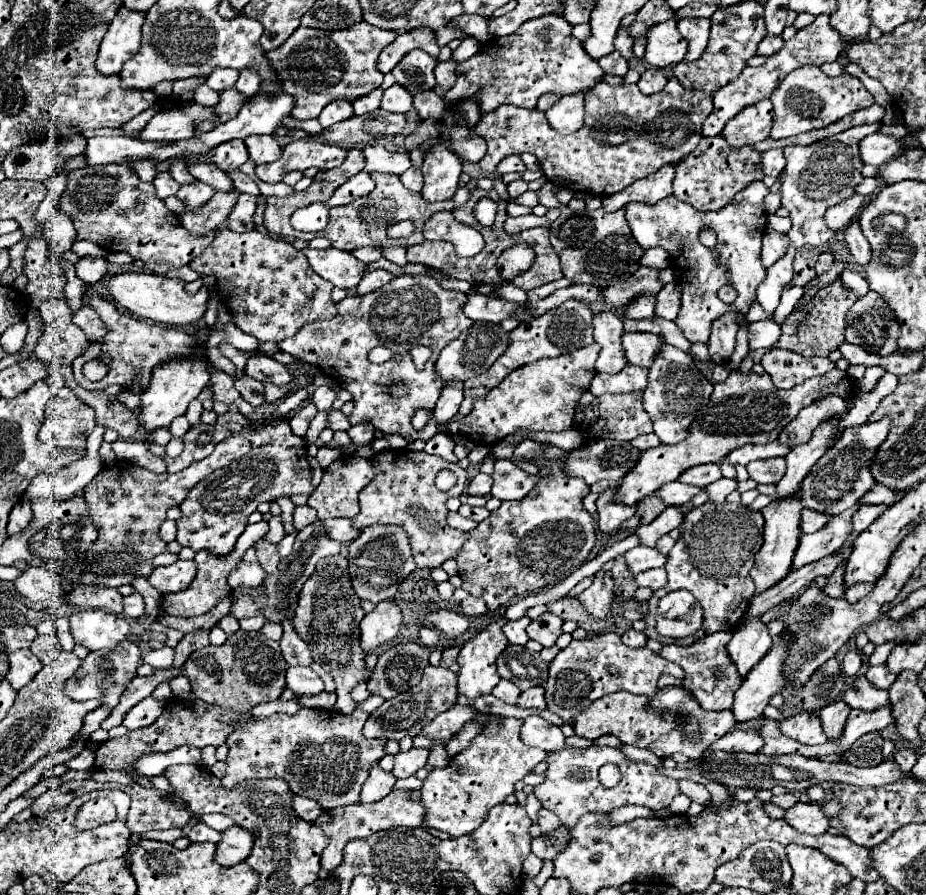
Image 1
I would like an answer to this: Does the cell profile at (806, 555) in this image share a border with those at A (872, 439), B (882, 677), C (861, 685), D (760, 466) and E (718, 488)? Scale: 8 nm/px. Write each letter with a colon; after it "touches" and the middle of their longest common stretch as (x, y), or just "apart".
A: touches (845, 510)
B: apart
C: apart
D: apart
E: apart

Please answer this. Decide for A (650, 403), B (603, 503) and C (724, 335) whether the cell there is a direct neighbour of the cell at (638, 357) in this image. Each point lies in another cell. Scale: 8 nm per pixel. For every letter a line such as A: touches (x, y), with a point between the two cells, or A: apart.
A: touches (656, 352)
B: apart
C: apart

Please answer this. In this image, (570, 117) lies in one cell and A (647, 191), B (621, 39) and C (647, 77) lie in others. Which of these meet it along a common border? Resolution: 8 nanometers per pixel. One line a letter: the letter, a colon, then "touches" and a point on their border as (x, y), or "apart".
A: apart
B: apart
C: apart

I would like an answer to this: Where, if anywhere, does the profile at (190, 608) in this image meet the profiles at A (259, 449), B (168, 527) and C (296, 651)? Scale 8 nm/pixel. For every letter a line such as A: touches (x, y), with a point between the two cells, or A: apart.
A: touches (226, 554)
B: apart
C: apart

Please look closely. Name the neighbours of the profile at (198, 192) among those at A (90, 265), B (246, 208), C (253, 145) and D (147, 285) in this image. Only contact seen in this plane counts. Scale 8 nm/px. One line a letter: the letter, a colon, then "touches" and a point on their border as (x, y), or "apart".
A: apart
B: apart
C: apart
D: apart

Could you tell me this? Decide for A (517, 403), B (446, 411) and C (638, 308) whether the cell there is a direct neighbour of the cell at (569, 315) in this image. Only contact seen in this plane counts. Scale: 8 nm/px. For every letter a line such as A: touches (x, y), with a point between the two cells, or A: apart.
A: touches (519, 367)
B: touches (458, 410)
C: apart

